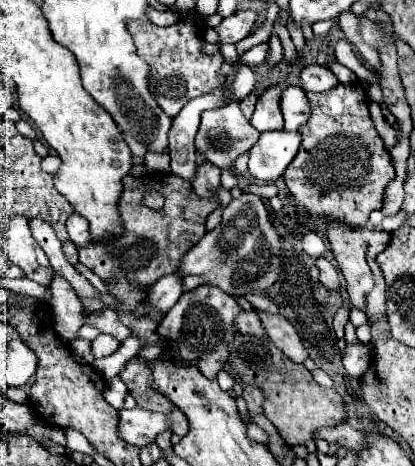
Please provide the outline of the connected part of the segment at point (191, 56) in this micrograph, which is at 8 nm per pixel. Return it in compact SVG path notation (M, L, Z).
M182 19L170 27L158 27L146 21L128 21L128 31L134 39L138 55L150 67L150 91L166 115L174 117L190 99L210 93L224 83L224 75L220 73L224 57L220 53L200 53L204 39L200 27L196 27L192 19Z

